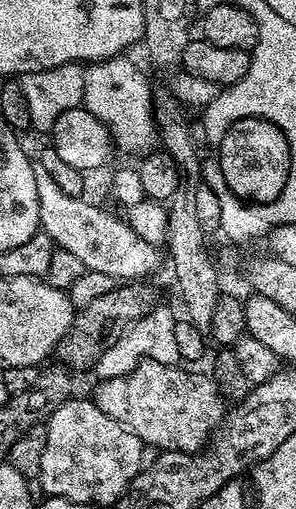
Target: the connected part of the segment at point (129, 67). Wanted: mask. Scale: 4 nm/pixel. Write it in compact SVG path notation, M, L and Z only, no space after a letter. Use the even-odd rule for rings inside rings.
M127 56L107 58L104 62L93 62L86 67L84 98L82 105L97 120L107 125L111 132L111 141L129 153L138 150L147 152L156 145L157 127L155 125L155 111L153 109L153 93L147 78L127 59Z

